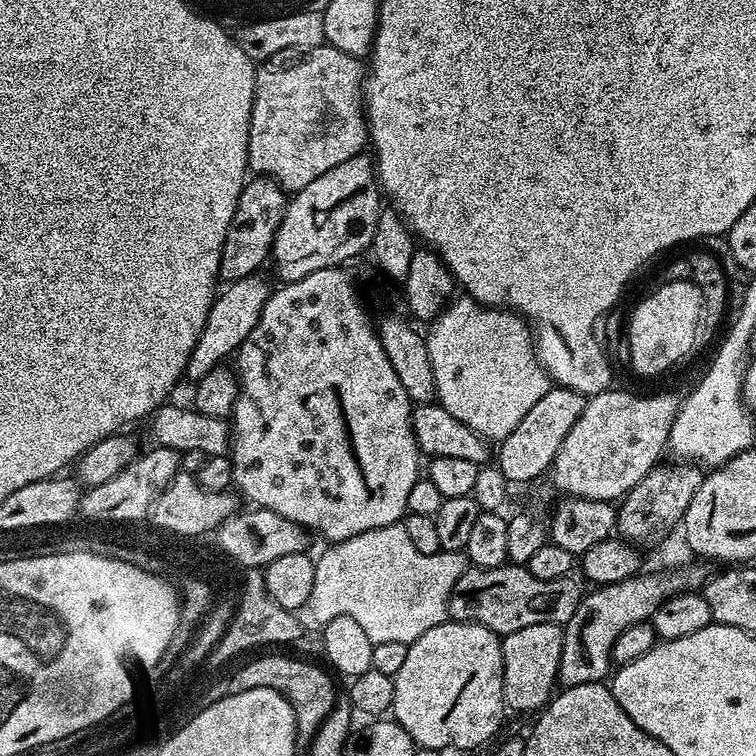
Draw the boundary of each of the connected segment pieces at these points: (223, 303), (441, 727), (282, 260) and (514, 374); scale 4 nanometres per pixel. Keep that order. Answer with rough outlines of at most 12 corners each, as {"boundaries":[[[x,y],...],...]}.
{"boundaries":[[[233,280],[212,303],[186,376],[201,380],[258,326],[270,287]],[[445,622],[408,645],[391,715],[422,748],[500,728],[502,640]],[[373,157],[295,193],[272,243],[284,284],[372,246]],[[467,294],[426,332],[435,399],[499,442],[548,392],[529,321]]]}

